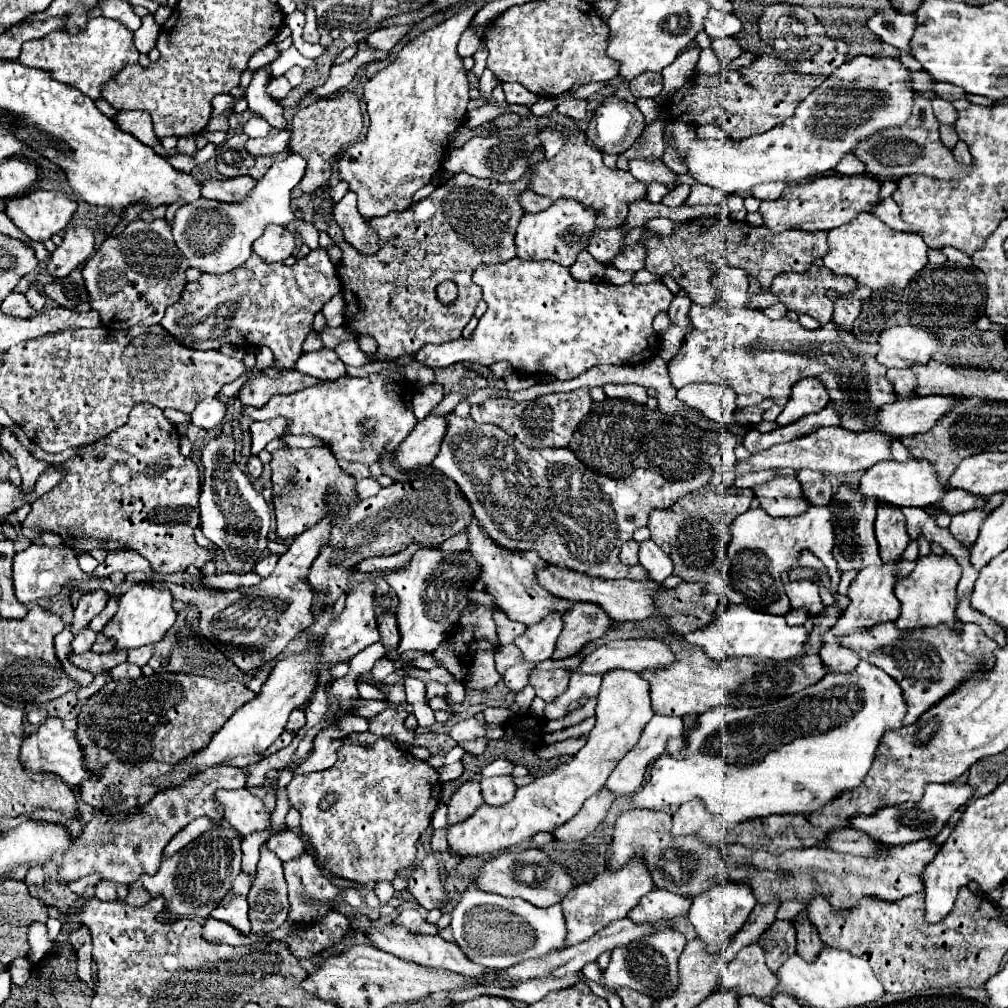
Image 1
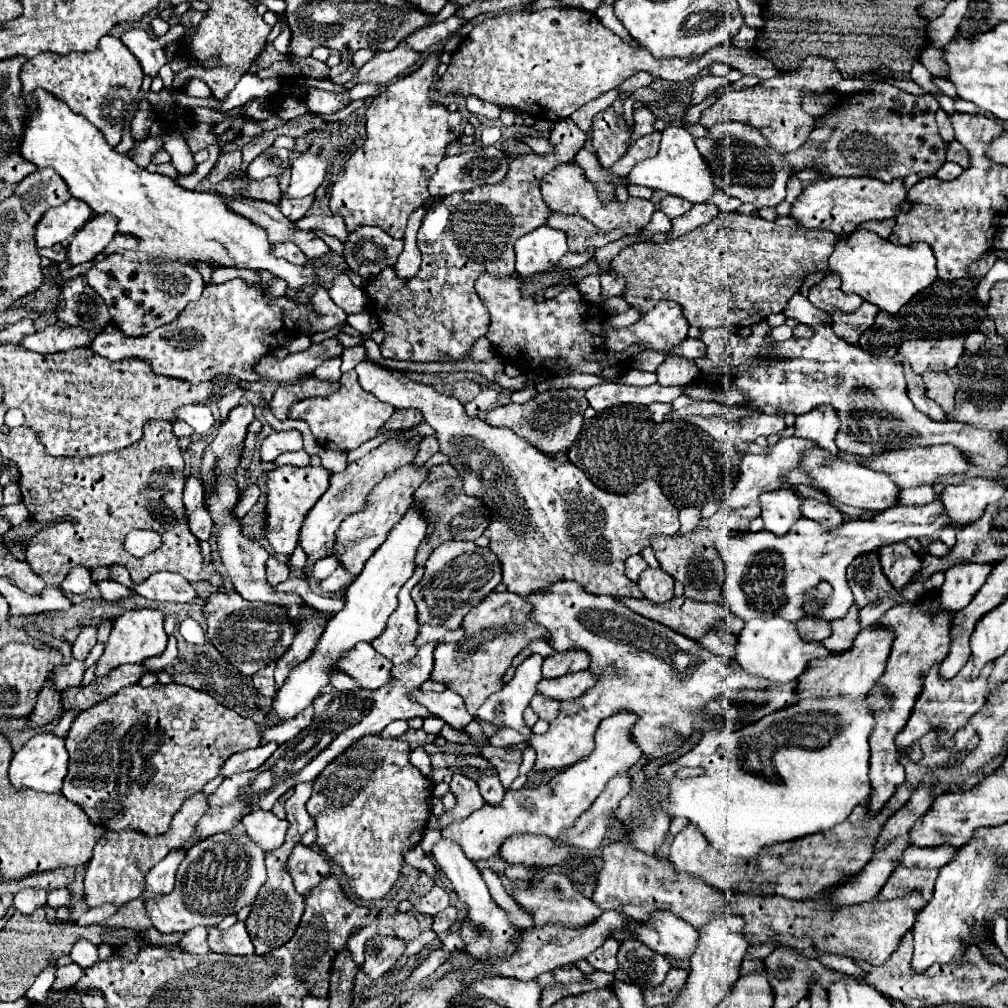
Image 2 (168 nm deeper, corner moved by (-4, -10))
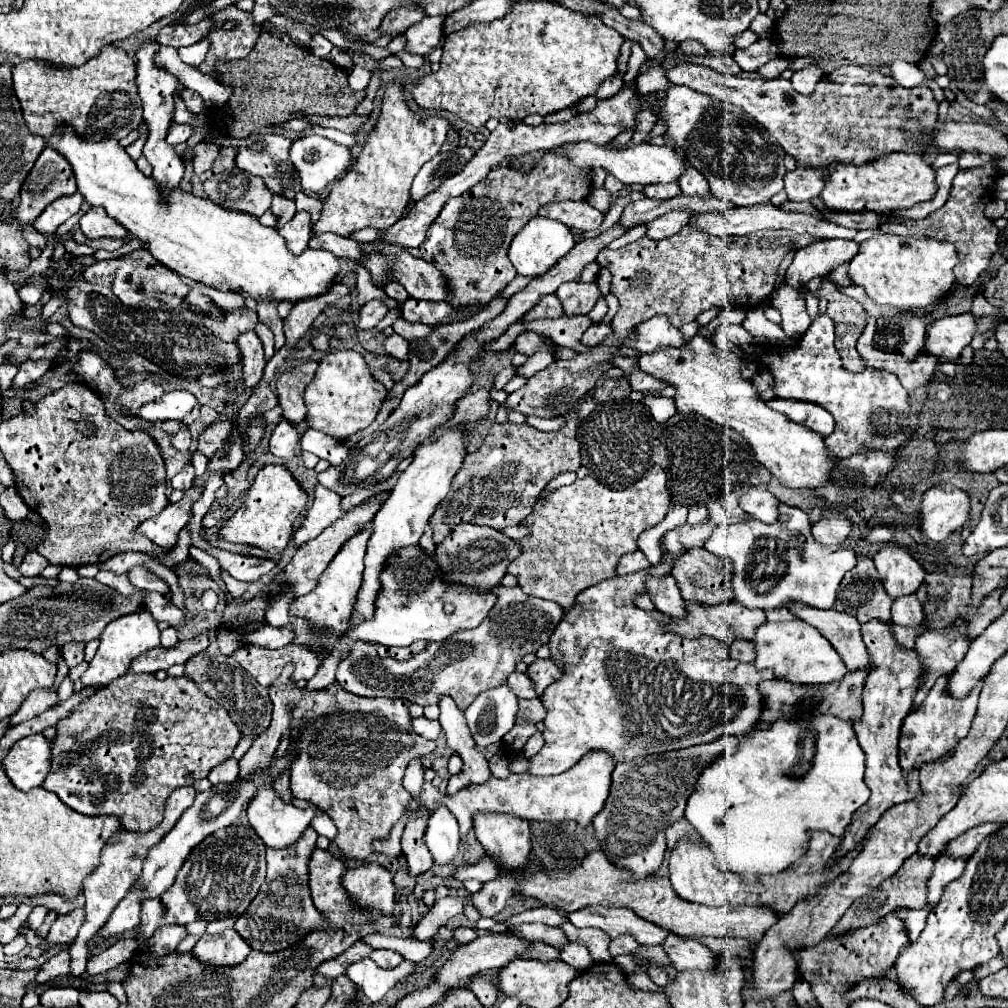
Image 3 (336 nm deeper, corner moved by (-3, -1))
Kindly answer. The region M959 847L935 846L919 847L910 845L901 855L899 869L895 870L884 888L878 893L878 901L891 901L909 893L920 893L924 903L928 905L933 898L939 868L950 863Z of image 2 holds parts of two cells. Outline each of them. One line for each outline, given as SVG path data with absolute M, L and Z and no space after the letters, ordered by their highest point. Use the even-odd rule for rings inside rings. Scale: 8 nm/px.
M910 845L904 855L901 855L899 867L939 869L950 863L958 850L959 847L950 845L935 847Z
M899 867L895 870L884 888L878 893L878 901L891 901L909 893L920 893L924 903L928 905L933 898L939 869Z

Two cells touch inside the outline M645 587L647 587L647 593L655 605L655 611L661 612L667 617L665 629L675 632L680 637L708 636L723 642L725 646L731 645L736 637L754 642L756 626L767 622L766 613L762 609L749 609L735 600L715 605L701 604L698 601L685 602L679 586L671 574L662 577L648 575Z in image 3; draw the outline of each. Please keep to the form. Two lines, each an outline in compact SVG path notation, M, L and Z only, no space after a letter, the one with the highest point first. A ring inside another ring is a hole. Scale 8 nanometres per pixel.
M671 574L662 577L648 575L645 587L655 605L655 611L678 618L685 616L686 602Z
M735 600L715 605L701 604L698 601L686 602L684 609L685 616L682 618L664 615L667 617L665 629L684 638L708 636L723 642L725 646L731 645L736 637L742 637L745 640L754 642L756 626L767 622L766 613L762 609L749 609Z

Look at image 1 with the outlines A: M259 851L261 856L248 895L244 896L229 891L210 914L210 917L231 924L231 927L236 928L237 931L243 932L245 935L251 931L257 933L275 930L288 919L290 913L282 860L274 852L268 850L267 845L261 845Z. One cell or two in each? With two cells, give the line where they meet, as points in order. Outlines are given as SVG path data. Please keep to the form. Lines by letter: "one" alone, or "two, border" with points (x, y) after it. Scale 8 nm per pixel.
A: two, border (247, 896), (248, 918), (251, 930)

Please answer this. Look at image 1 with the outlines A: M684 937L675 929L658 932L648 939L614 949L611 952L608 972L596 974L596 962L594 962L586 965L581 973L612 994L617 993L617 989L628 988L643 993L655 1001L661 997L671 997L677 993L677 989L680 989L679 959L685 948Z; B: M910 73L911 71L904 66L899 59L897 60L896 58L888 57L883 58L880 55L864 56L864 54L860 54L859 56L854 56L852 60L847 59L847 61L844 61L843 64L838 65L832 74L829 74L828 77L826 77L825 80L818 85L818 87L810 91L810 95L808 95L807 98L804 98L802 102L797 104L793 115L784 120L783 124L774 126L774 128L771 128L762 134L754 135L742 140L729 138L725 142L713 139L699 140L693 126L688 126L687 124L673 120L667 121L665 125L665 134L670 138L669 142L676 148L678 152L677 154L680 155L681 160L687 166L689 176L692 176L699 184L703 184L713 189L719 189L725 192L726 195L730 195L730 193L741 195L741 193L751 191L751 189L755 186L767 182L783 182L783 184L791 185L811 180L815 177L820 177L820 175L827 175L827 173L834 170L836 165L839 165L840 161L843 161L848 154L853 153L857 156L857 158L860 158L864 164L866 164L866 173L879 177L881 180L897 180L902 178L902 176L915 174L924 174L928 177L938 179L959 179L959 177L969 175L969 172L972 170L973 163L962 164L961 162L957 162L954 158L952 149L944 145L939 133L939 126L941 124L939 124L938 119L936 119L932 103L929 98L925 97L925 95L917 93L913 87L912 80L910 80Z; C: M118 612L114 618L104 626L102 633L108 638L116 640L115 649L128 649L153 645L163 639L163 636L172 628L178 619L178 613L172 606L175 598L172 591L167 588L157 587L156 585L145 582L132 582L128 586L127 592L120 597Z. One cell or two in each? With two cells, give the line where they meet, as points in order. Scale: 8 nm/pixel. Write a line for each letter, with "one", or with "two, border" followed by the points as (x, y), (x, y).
A: one
B: two, border (917, 93), (906, 121), (898, 126), (884, 128), (862, 140), (853, 152)
C: one

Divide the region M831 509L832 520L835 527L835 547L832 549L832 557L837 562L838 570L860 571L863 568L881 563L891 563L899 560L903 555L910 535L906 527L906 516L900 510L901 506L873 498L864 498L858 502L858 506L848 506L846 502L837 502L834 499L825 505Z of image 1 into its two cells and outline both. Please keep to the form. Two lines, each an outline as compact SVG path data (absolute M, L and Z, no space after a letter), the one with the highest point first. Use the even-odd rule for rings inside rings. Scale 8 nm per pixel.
M866 497L854 508L854 506L848 506L846 502L837 502L832 499L825 508L831 509L834 521L835 547L832 549L832 557L836 560L841 573L848 570L860 571L863 568L883 563L875 537L876 500Z
M877 501L875 537L883 563L899 560L911 539L906 516L900 508L899 505Z

